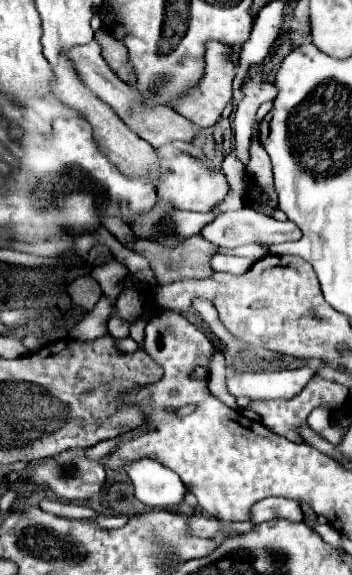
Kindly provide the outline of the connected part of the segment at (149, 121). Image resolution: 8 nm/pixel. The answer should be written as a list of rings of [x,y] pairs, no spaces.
[[[94,39],[94,43],[86,45],[80,45],[80,47],[74,47],[70,49],[70,59],[72,63],[76,65],[76,71],[80,75],[80,79],[104,101],[108,103],[122,119],[124,123],[134,131],[138,133],[142,139],[146,139],[154,149],[158,149],[160,145],[164,143],[170,143],[170,141],[176,141],[176,139],[182,139],[182,141],[192,141],[194,139],[194,131],[192,131],[192,123],[188,119],[184,119],[182,115],[178,115],[176,111],[172,109],[166,109],[166,107],[152,107],[152,109],[144,109],[142,107],[142,99],[124,83],[120,81],[120,77],[116,77],[116,73],[112,73],[112,69],[108,69],[108,63],[104,61],[102,57],[102,47],[100,43]]]

